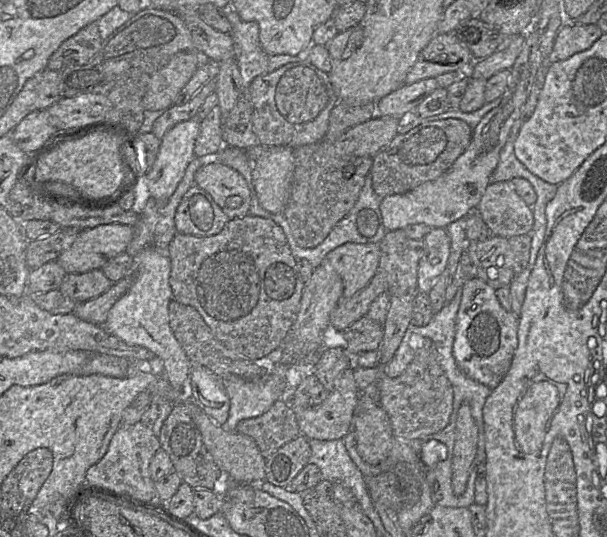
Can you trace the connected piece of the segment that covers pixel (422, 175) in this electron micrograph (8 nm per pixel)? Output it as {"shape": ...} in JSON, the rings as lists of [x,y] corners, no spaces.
{"shape":[[[448,118],[423,123],[407,133],[396,134],[393,140],[374,157],[371,168],[372,187],[382,199],[406,193],[417,186],[437,179],[448,171],[467,149],[473,129],[461,119]]]}

